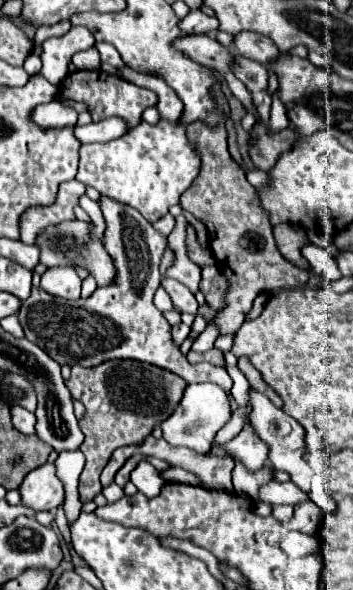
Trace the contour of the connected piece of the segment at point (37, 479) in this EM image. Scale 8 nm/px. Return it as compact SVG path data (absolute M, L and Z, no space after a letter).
M50 462L28 472L18 490L22 494L22 504L36 512L56 510L64 504L64 486L56 476L56 466Z

